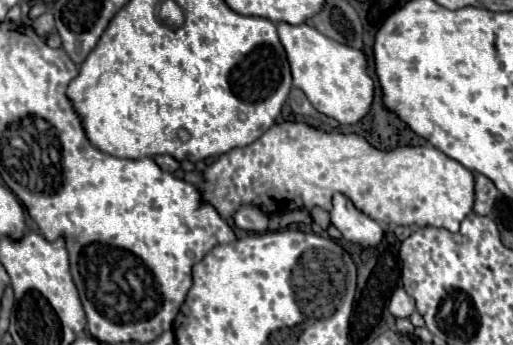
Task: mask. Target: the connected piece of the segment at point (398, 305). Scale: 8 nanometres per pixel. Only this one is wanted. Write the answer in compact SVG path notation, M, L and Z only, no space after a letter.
M399 288L399 292L395 292L395 296L391 296L389 312L395 318L407 318L407 316L411 316L413 310L415 310L415 300L411 300L411 296L403 288Z

